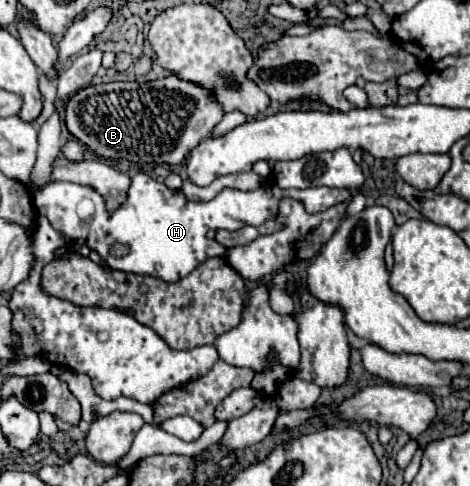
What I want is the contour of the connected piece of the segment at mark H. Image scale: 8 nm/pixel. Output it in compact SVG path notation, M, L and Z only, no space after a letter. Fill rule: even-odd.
M137 174L131 178L131 188L127 202L115 210L107 212L103 198L87 186L73 182L51 182L43 190L33 192L33 204L41 216L47 216L51 226L59 230L67 240L83 240L83 244L97 252L99 258L113 270L149 274L165 282L177 282L187 276L197 264L209 257L225 257L226 249L209 249L209 230L239 230L243 226L261 226L263 222L277 216L279 200L289 196L299 200L309 214L321 214L335 204L349 202L361 194L361 190L337 190L337 188L307 188L307 190L279 190L273 182L261 184L257 190L221 190L211 202L191 202L181 190L171 190L159 184L149 174ZM93 206L93 210L85 208ZM115 242L129 246L129 254L115 258L111 248ZM197 260L197 262L195 262Z

